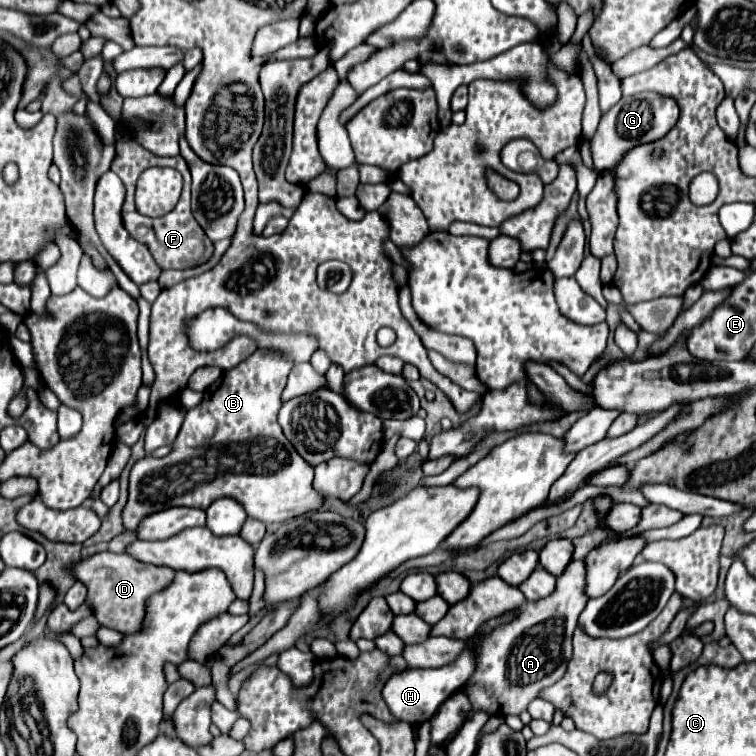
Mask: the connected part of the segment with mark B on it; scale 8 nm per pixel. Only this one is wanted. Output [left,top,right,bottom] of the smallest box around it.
[121,349,325,531]

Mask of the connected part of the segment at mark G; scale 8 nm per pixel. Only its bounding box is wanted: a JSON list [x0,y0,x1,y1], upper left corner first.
[589,91,679,173]

